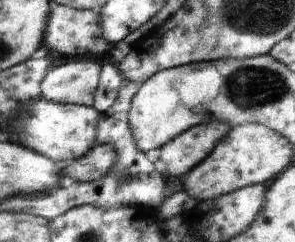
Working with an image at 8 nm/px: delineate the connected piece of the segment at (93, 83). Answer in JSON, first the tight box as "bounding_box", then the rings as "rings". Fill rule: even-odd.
{"bounding_box":[41,57,101,107],"rings":[[[89,57],[81,59],[71,58],[63,65],[53,66],[41,82],[42,96],[47,101],[58,104],[79,104],[91,107],[94,104],[94,93],[98,89],[99,77],[101,76],[101,64],[92,61]]]}

